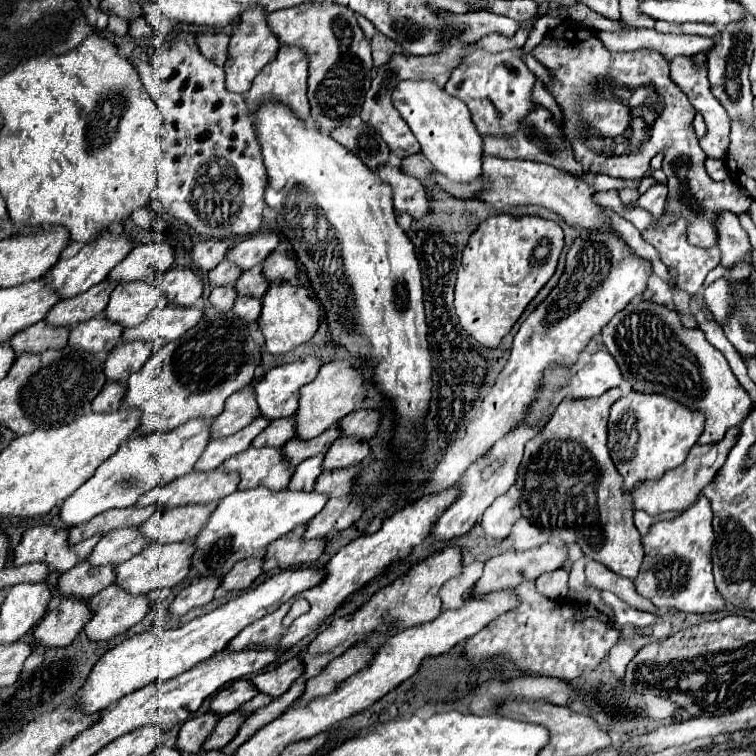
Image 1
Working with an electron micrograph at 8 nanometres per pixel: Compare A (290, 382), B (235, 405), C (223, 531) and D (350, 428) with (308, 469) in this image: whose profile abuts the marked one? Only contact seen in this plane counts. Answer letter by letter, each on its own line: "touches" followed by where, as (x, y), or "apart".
A: apart
B: apart
C: touches (299, 490)
D: apart

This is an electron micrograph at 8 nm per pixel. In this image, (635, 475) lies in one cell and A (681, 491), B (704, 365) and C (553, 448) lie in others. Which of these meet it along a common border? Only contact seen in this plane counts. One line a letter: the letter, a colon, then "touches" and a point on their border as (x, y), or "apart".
A: touches (664, 472)
B: touches (681, 404)
C: touches (608, 448)

